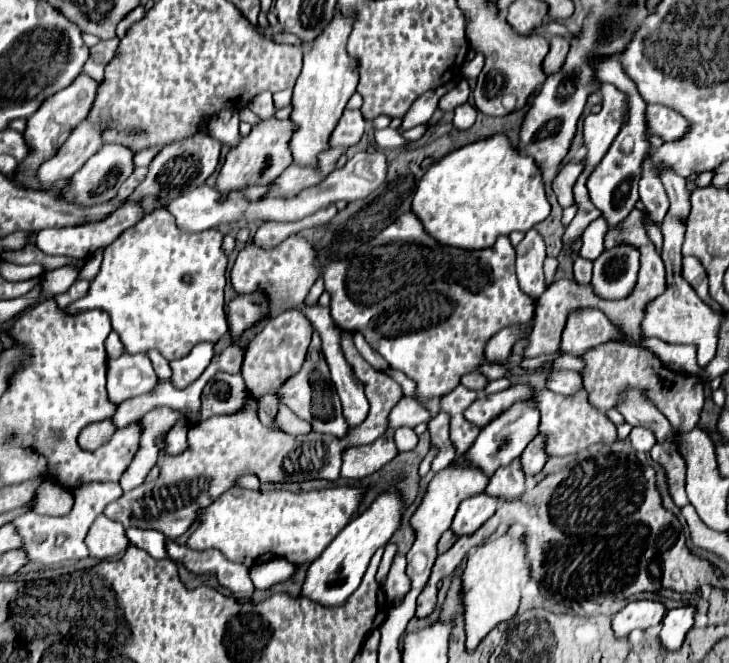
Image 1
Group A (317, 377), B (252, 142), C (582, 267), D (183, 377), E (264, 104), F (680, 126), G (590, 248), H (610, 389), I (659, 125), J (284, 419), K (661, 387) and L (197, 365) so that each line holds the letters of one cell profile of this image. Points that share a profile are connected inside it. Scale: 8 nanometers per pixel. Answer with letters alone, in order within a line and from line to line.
A
B
C
D L
E
F I
G
H K
J

